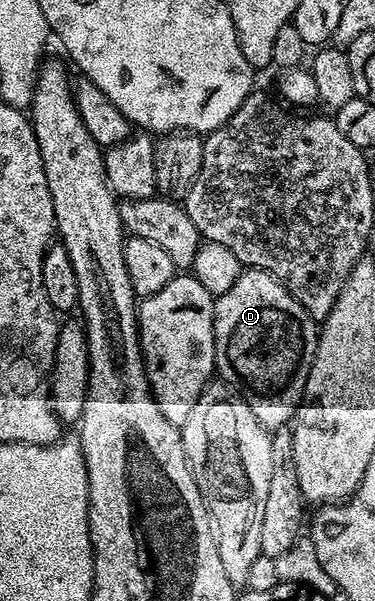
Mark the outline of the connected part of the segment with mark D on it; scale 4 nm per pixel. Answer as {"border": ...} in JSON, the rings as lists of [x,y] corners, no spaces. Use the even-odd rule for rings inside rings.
{"border":[[[249,268],[241,271],[238,282],[226,290],[226,294],[215,297],[212,309],[214,310],[214,346],[216,347],[216,372],[223,383],[229,384],[241,398],[254,410],[254,418],[262,422],[262,426],[269,430],[280,430],[285,426],[291,425],[295,414],[296,407],[304,399],[304,387],[306,378],[310,374],[310,366],[314,362],[316,353],[316,341],[318,339],[318,324],[310,318],[310,314],[292,297],[286,289],[277,282],[269,272],[259,272],[257,268]]]}

